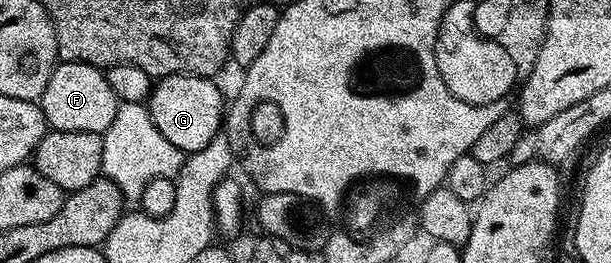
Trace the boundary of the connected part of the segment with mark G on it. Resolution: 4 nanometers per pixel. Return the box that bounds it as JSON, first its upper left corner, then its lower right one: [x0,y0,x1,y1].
[147,73,227,155]

